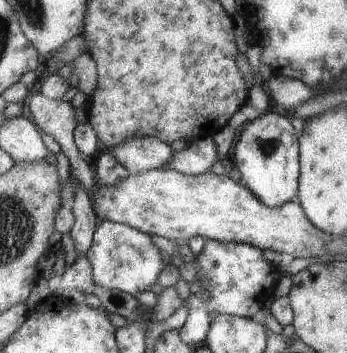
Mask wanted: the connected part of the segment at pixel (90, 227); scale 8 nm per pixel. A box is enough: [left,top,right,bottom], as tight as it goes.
[70,176,103,254]

